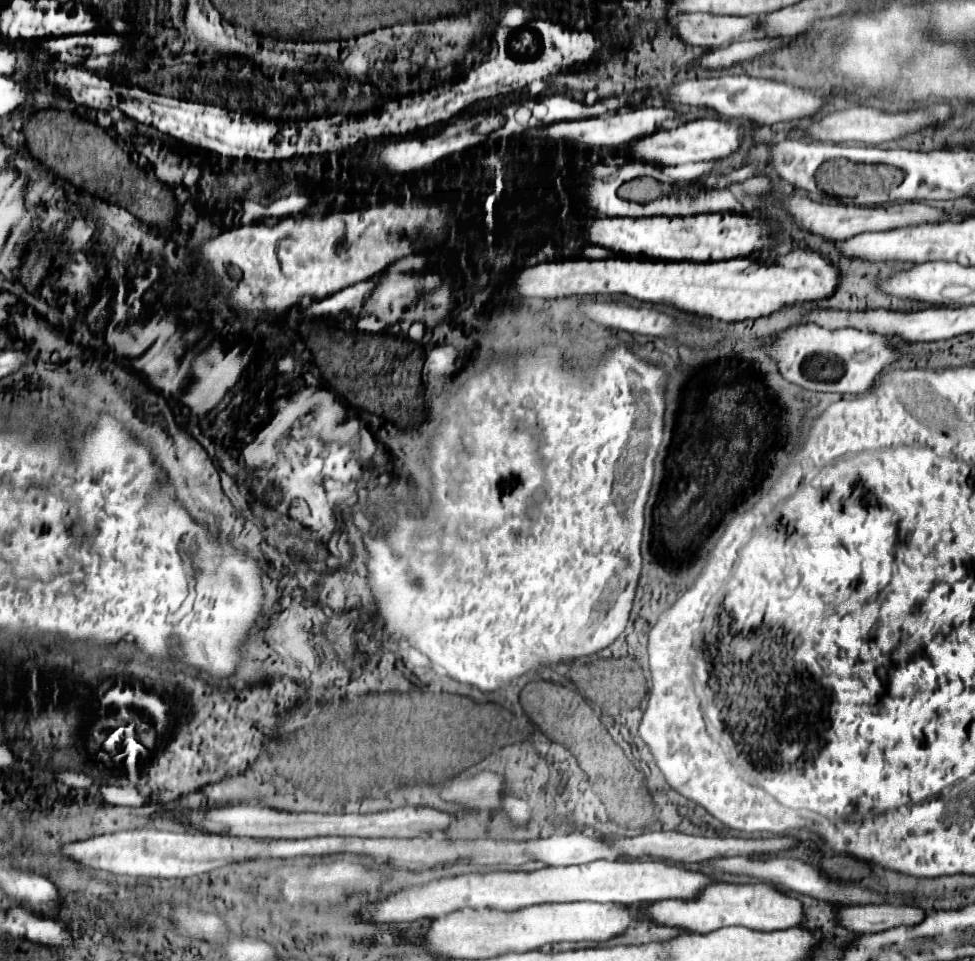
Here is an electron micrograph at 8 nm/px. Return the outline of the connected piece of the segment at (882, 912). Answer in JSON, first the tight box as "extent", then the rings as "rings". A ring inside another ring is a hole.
{"extent":[839,905,927,933],"rings":[[[853,905],[839,909],[839,923],[857,933],[879,933],[899,925],[917,925],[927,917],[925,909],[911,905]]]}

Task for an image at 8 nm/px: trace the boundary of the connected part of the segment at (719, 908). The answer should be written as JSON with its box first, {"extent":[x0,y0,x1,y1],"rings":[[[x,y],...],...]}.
{"extent":[649,883,805,933],"rings":[[[715,883],[707,887],[699,897],[689,901],[683,899],[655,901],[649,907],[649,915],[661,925],[683,927],[683,929],[691,929],[693,933],[711,933],[715,929],[731,927],[731,925],[757,929],[757,931],[773,931],[773,929],[799,927],[805,921],[803,903],[767,883],[755,883],[755,885]]]}

